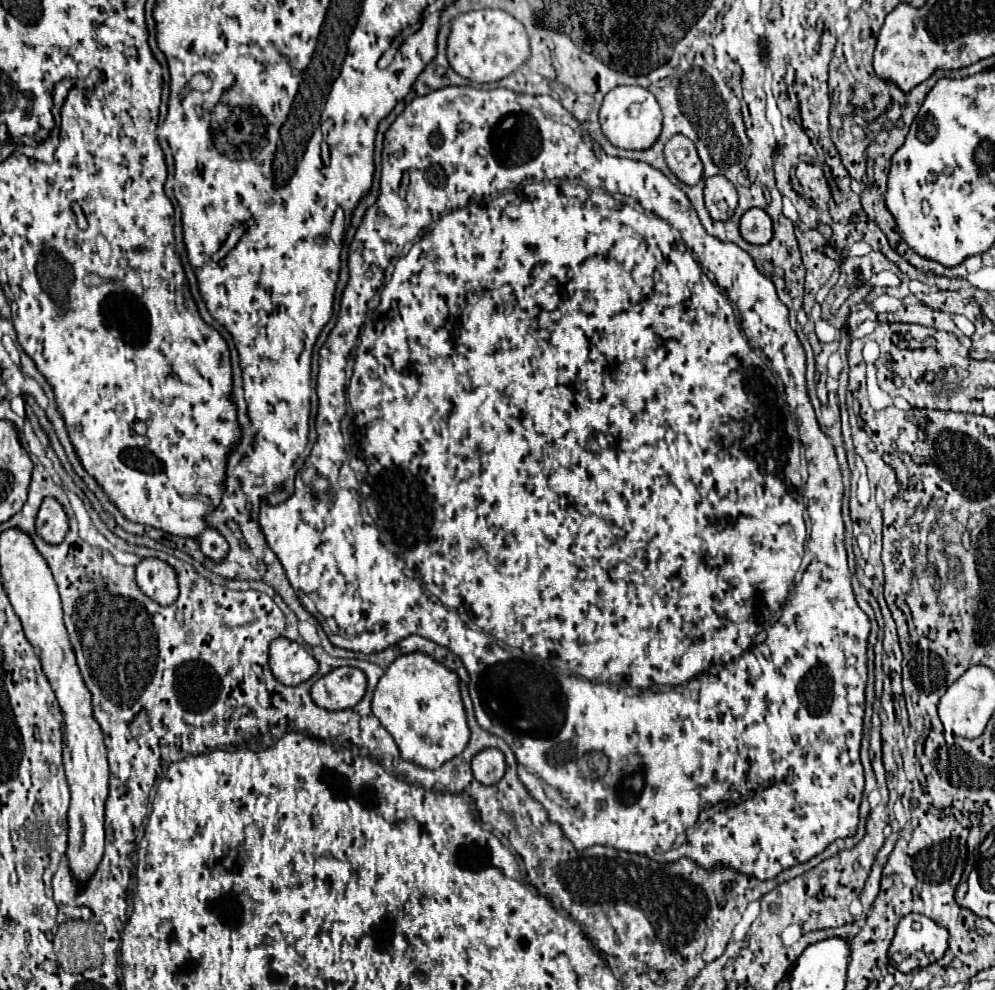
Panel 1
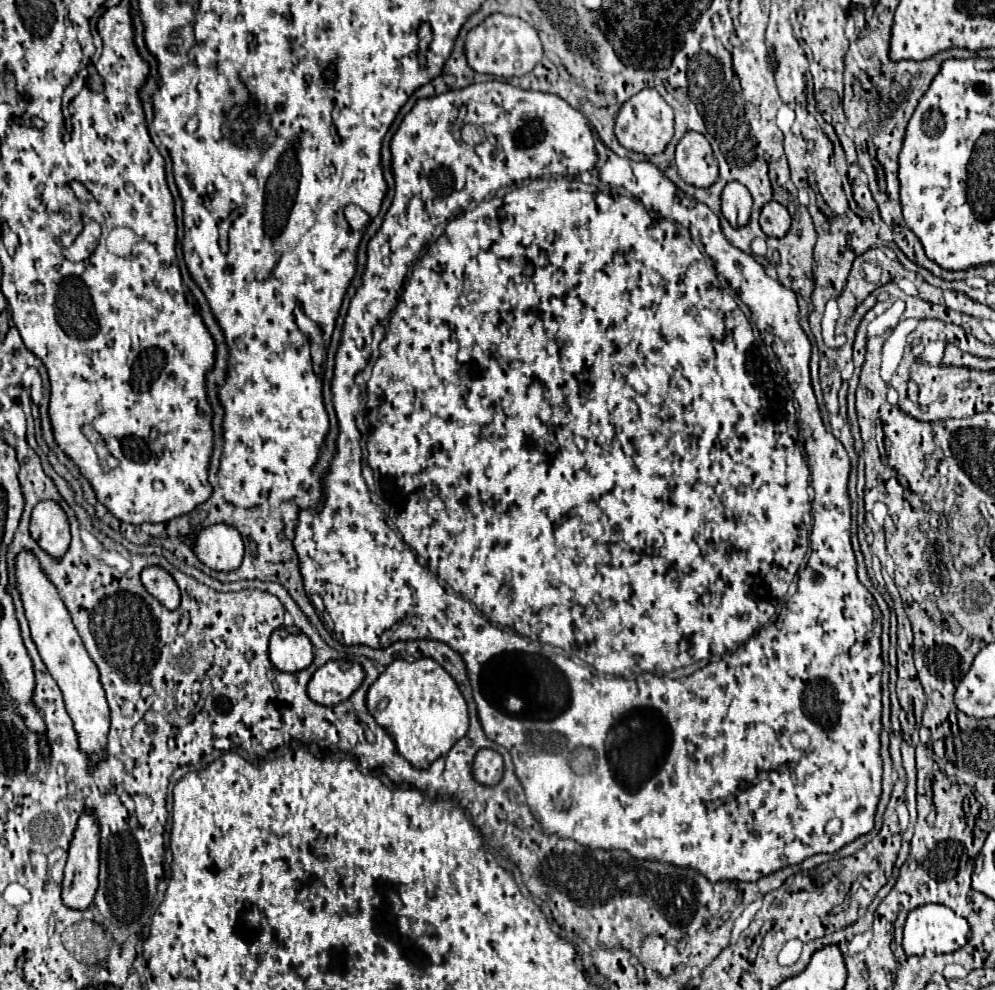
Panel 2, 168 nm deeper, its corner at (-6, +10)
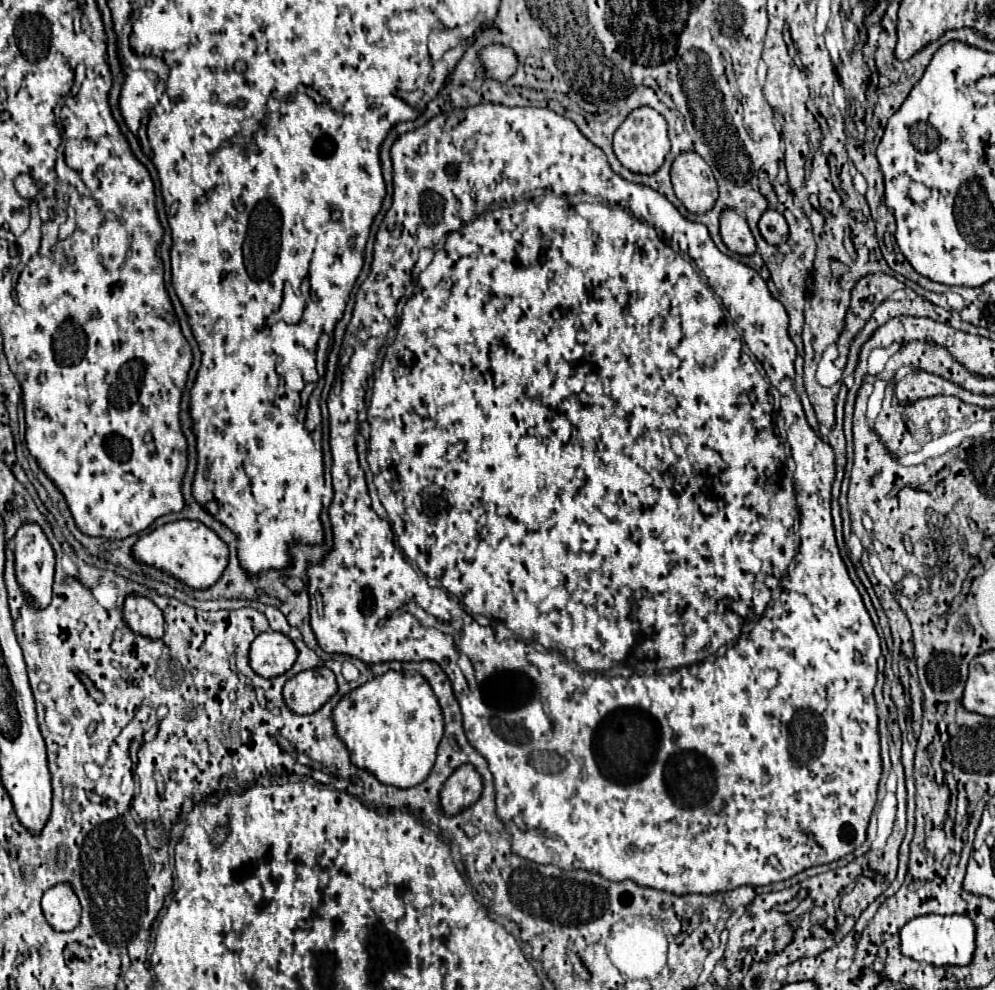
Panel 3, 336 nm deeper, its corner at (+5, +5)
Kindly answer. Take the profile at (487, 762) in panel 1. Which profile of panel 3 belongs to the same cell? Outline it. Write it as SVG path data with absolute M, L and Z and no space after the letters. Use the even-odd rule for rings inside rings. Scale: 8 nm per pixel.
M472 765L458 767L442 787L440 809L444 815L458 815L462 809L474 805L482 793L482 779Z

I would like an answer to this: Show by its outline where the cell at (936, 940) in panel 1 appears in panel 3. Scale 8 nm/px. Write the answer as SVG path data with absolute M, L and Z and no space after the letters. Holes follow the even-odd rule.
M922 915L908 921L902 931L902 953L914 961L930 963L936 967L944 965L970 965L976 945L976 929L970 917L966 915Z

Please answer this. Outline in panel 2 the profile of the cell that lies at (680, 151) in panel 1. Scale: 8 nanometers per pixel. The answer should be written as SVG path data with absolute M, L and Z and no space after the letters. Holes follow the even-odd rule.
M687 132L675 150L675 162L681 178L695 186L711 186L717 180L717 160L711 144L699 132Z

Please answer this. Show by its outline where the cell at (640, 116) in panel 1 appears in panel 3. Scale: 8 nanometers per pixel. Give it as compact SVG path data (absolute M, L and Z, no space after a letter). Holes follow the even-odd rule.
M650 107L634 109L614 133L614 153L618 161L632 173L644 173L644 175L656 173L662 167L666 155L670 153L670 139L664 117Z

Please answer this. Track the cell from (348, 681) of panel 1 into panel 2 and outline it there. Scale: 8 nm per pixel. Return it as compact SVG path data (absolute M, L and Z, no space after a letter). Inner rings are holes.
M331 660L313 674L307 694L317 704L335 706L349 700L349 696L361 686L363 678L365 670L361 664L351 660Z

